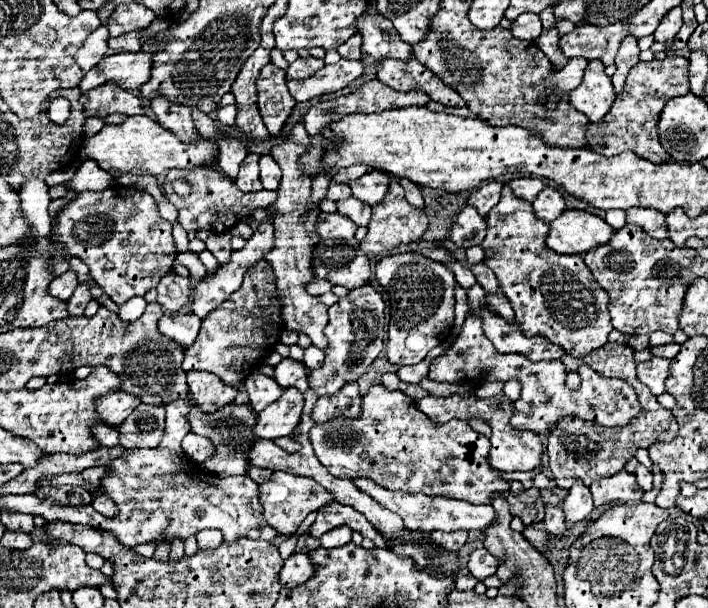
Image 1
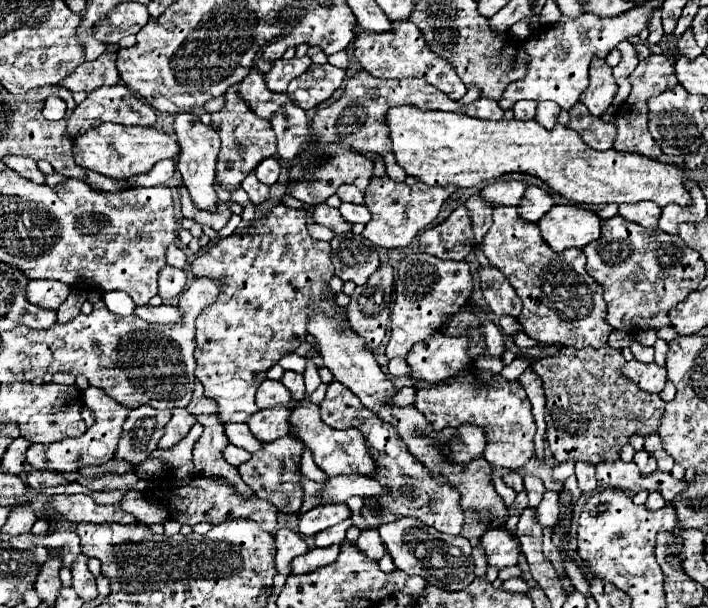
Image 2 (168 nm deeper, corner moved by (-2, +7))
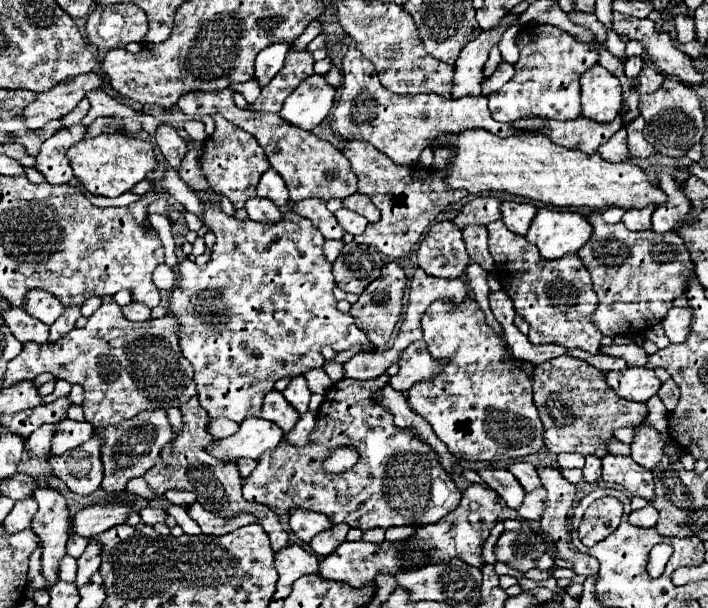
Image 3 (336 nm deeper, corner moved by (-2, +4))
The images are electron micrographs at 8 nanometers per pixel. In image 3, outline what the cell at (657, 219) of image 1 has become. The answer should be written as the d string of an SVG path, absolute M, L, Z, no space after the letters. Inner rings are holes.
M648 205L648 207L642 207L642 209L634 209L634 211L626 211L624 217L622 217L622 223L630 229L630 231L646 231L652 227L650 223L650 217L654 213L654 205Z

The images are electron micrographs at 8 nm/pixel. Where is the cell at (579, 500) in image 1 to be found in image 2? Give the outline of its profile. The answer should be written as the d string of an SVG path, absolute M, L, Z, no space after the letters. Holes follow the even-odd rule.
M576 462L576 476L578 476L578 486L582 492L594 492L598 482L596 482L596 466L586 464L586 462Z

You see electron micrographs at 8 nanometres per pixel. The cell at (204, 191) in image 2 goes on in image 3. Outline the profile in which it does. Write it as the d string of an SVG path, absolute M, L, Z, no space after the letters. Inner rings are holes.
M188 139L188 153L186 157L182 159L180 163L180 169L178 169L178 175L180 179L192 189L196 191L198 195L206 195L208 201L202 201L204 205L204 213L198 215L198 219L202 219L204 225L210 225L210 229L214 231L216 235L216 243L212 247L212 255L210 255L210 261L202 267L194 265L192 263L192 271L186 271L180 275L180 281L178 281L178 287L172 291L170 295L170 313L178 313L180 319L182 319L182 327L180 327L180 347L182 347L182 355L192 363L194 367L194 381L196 381L196 389L198 389L198 399L200 399L200 405L208 411L210 417L226 417L226 419L232 419L236 423L242 423L242 419L254 415L258 417L260 415L260 407L262 407L262 395L266 395L266 391L272 391L274 389L274 383L280 379L280 377L296 377L296 375L302 375L304 371L308 369L314 369L314 367L322 367L324 365L324 357L320 355L320 347L324 345L330 345L332 349L350 349L352 345L360 345L364 351L372 351L372 343L368 341L368 337L356 327L354 319L350 313L342 313L336 309L336 297L332 293L336 281L334 281L334 275L332 275L332 265L330 261L326 259L326 255L322 253L322 243L324 243L324 237L322 233L312 225L310 219L304 219L300 217L298 213L284 213L282 219L278 223L256 223L252 219L236 219L236 217L228 217L220 205L218 205L218 193L212 189L210 181L206 179L204 171L202 171L202 155L204 155L204 141L196 141L196 139Z

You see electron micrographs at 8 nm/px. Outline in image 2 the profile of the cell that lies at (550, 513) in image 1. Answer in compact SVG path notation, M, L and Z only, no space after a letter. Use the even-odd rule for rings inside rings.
M546 492L536 508L536 520L542 526L552 526L558 522L558 492Z

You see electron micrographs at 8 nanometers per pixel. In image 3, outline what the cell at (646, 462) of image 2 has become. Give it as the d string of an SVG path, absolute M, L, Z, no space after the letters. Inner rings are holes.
M640 425L636 429L636 437L632 443L632 459L642 465L644 469L654 469L658 465L658 461L662 459L662 447L666 445L666 441L670 441L668 435L660 435L656 433L652 427L648 425Z

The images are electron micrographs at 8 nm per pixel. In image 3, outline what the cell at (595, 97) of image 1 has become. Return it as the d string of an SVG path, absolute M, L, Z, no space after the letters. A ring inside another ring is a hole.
M602 65L590 67L582 79L582 115L586 119L606 123L612 121L622 107L620 81Z

